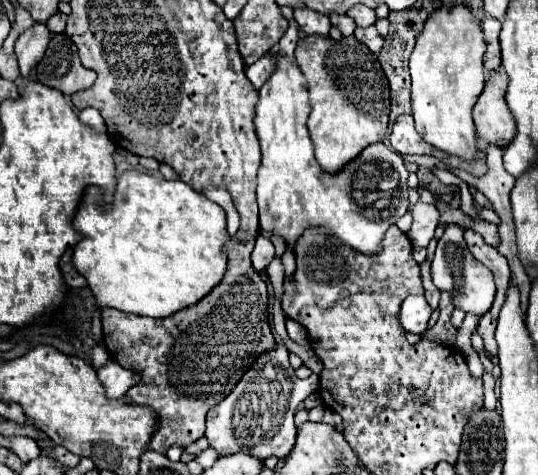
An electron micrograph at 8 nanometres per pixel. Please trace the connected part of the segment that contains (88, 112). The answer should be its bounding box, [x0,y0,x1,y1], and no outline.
[79,107,105,133]

